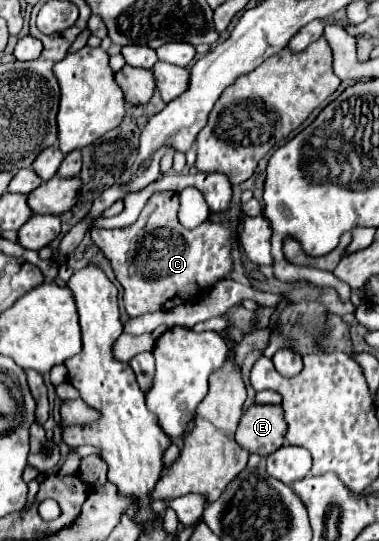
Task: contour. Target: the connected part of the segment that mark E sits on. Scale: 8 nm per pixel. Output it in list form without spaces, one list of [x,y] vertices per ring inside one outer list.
[[[252,403],[238,423],[236,441],[250,453],[268,457],[284,445],[284,433],[286,421],[282,405]]]

